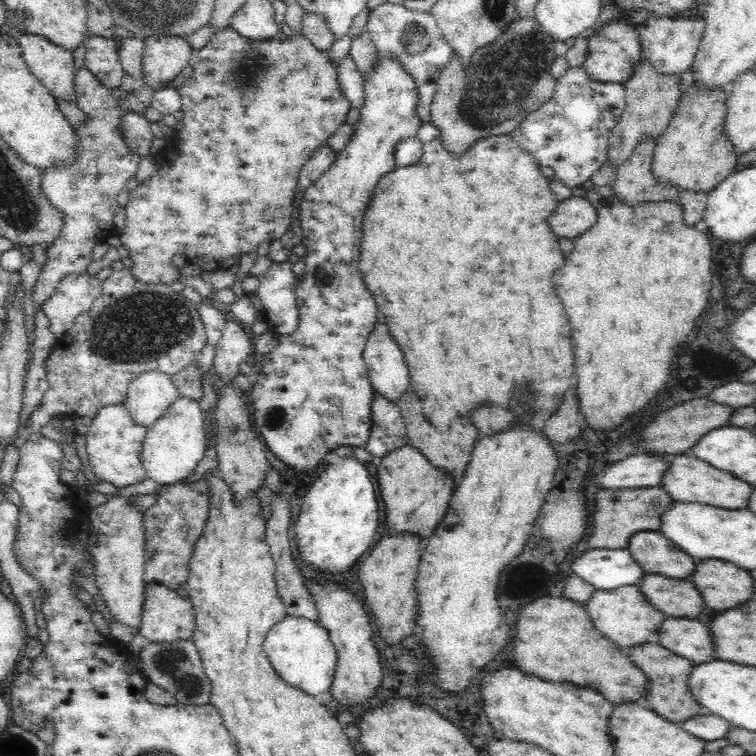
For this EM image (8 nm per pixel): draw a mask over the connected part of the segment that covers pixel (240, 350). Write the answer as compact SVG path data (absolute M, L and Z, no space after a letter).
M226 321L220 340L215 344L213 368L221 380L235 378L239 363L254 352L252 334L240 322Z

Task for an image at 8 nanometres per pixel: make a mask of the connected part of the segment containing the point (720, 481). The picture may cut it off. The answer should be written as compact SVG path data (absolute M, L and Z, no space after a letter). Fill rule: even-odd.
M678 456L670 462L670 468L660 480L659 486L675 502L699 502L718 506L718 508L730 508L730 510L746 509L752 492L751 484L742 482L726 472L720 472L716 468L710 468L710 464L698 458L688 458L688 456Z

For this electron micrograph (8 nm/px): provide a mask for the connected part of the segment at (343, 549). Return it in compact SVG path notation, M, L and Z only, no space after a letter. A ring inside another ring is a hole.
M342 455L342 466L328 464L302 498L294 538L301 560L320 572L338 574L356 564L377 540L378 498L366 470L366 463Z

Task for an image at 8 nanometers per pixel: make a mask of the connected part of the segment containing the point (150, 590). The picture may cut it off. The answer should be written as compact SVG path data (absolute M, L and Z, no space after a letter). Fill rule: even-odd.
M148 582L144 586L142 602L142 622L138 632L150 642L174 642L174 640L192 640L195 629L193 604L187 598L180 597L177 590L164 584Z

